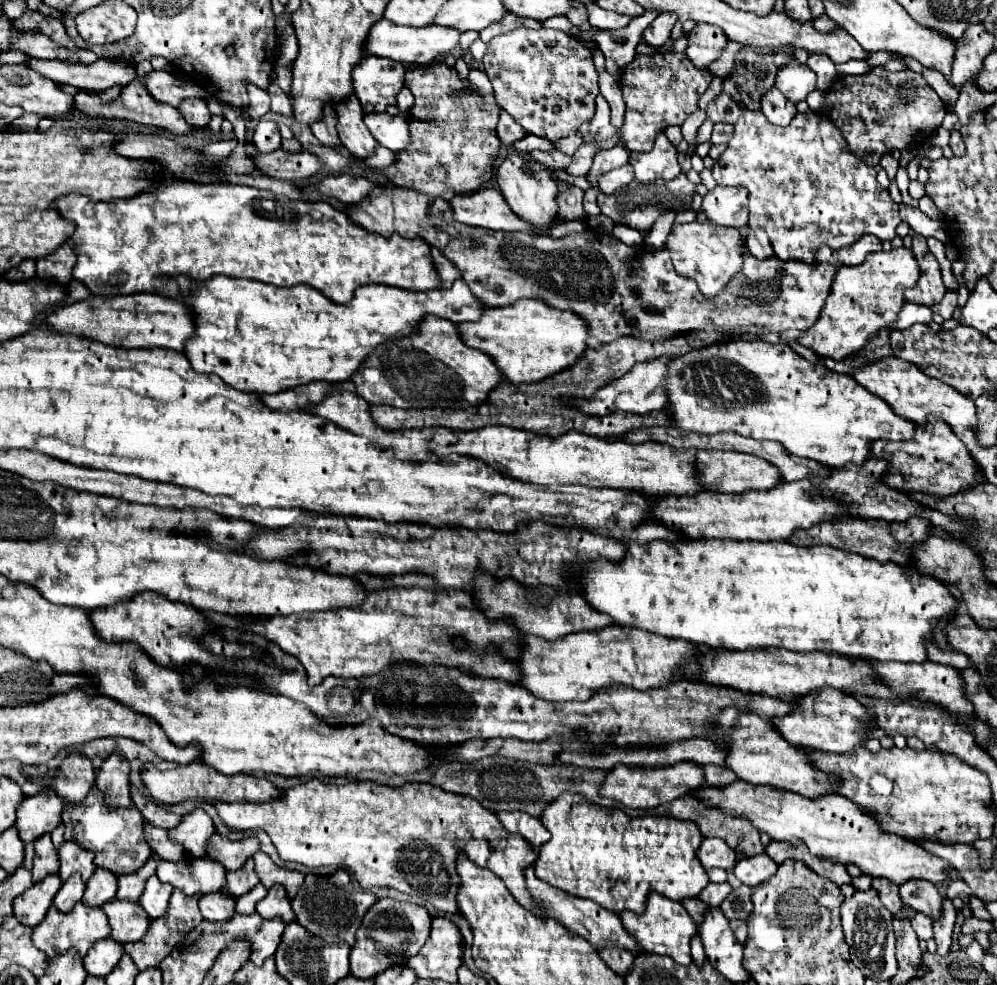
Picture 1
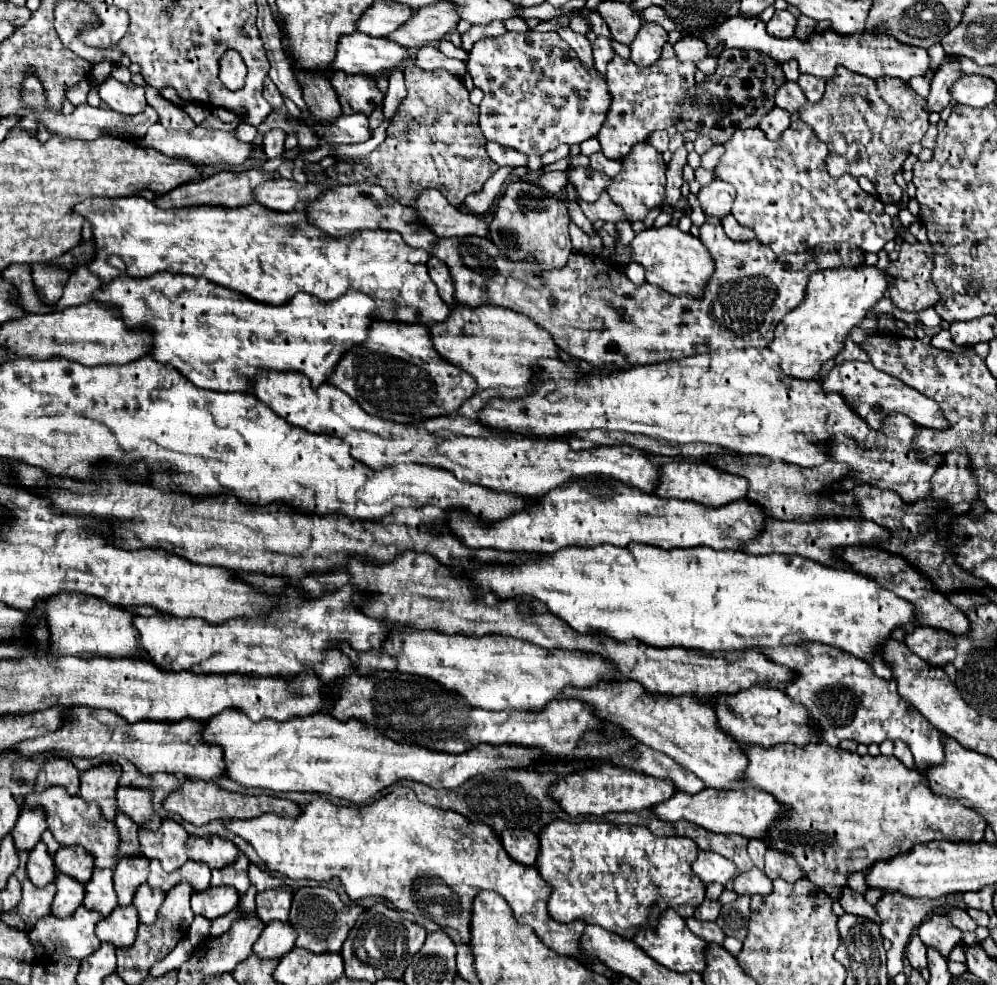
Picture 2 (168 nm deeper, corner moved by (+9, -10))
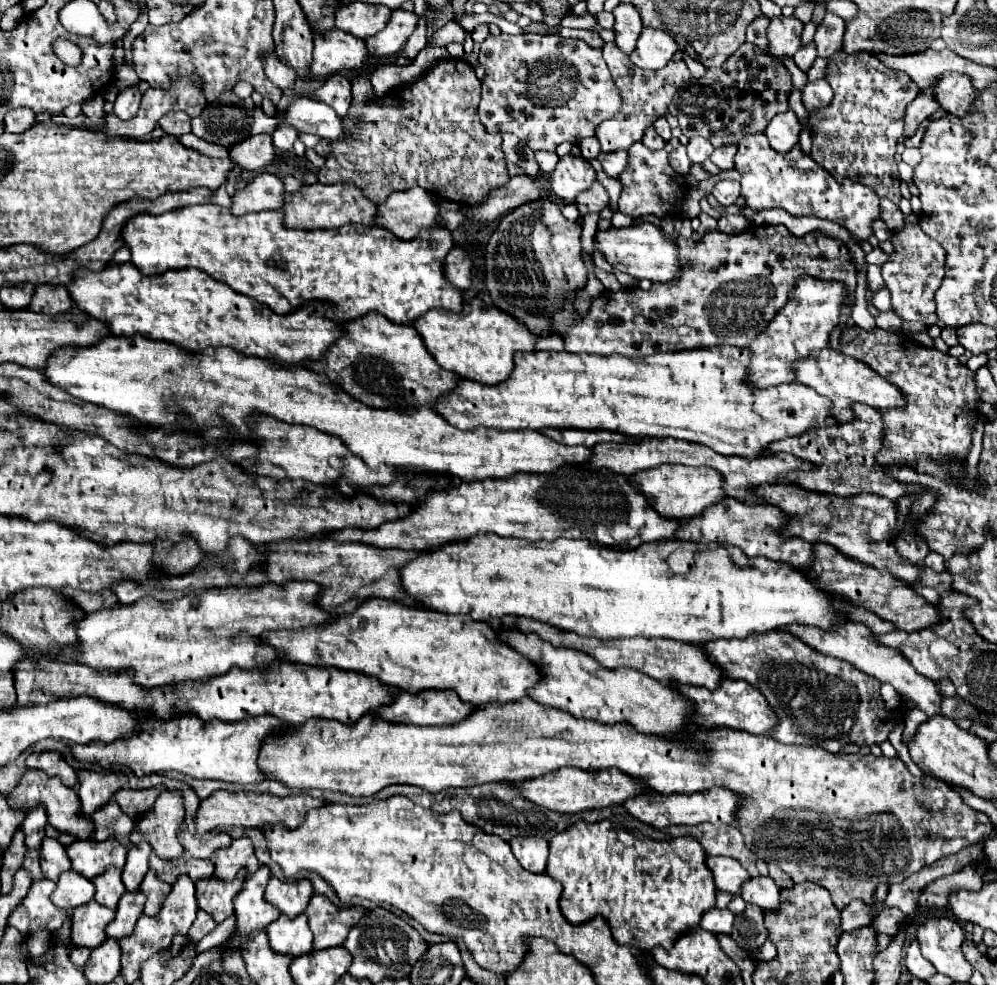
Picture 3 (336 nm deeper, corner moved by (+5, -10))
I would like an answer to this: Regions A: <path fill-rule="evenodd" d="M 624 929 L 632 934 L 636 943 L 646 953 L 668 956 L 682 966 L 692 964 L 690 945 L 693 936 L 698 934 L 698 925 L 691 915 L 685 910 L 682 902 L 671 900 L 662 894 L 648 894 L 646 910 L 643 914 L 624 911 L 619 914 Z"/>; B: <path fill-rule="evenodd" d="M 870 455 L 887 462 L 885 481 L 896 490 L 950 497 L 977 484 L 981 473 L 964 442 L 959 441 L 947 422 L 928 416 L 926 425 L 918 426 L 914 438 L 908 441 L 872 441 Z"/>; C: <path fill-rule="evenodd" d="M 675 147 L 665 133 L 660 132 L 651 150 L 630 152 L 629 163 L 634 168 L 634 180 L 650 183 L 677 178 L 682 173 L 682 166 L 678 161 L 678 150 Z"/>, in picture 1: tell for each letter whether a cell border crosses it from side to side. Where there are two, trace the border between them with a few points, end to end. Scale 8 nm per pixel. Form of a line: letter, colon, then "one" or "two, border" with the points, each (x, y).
A: one
B: one
C: one

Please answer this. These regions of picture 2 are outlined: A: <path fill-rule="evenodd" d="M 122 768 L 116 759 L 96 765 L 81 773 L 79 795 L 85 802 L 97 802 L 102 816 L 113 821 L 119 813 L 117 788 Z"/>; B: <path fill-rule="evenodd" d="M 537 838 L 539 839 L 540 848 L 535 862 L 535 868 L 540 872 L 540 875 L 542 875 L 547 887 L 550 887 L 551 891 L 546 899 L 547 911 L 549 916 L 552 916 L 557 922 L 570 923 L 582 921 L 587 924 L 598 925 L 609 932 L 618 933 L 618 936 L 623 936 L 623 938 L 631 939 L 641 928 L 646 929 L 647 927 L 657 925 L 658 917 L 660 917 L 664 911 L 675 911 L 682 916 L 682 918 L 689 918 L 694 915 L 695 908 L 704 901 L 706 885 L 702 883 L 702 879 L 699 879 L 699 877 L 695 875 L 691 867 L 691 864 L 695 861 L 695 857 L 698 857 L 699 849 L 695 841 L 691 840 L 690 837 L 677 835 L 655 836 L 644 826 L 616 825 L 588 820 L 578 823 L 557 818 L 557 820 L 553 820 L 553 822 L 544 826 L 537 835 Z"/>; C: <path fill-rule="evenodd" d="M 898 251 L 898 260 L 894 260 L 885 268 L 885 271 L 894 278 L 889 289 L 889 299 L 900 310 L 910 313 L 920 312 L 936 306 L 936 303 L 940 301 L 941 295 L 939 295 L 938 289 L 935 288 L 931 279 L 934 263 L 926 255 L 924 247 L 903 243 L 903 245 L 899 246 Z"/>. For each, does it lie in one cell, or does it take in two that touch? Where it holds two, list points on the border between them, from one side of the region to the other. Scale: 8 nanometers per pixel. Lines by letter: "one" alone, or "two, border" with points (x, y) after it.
A: one
B: one
C: one

